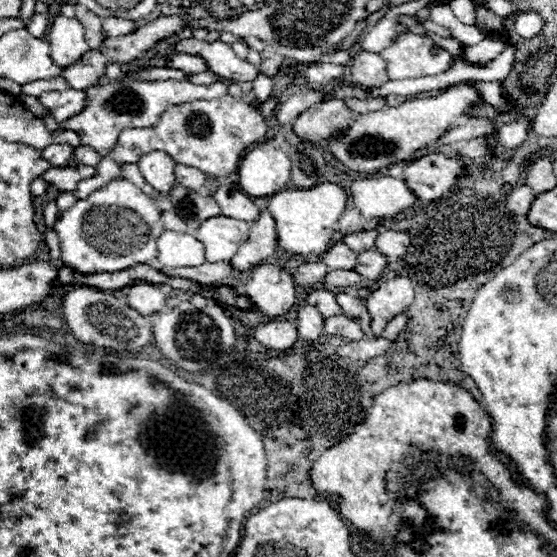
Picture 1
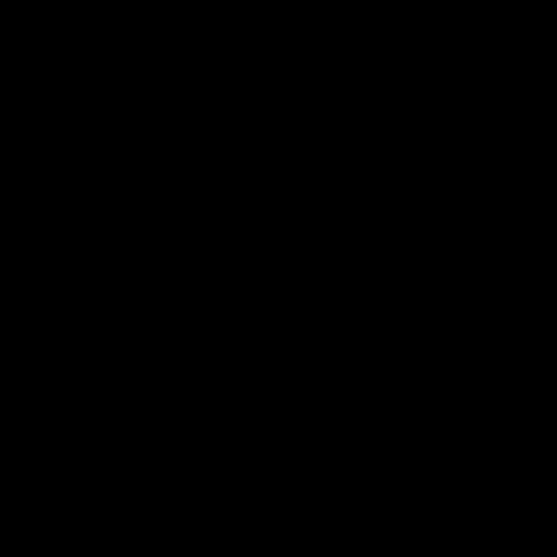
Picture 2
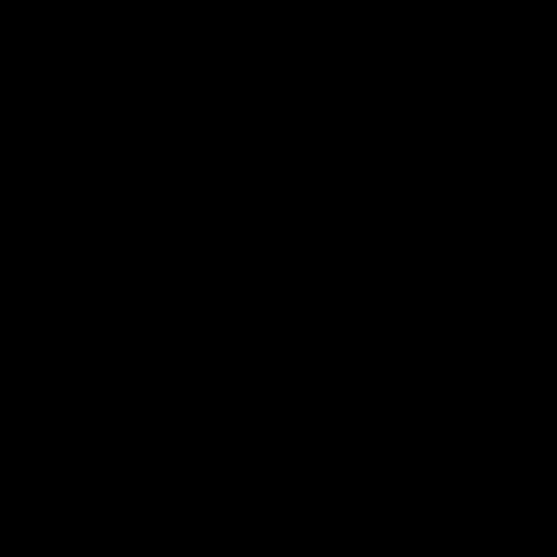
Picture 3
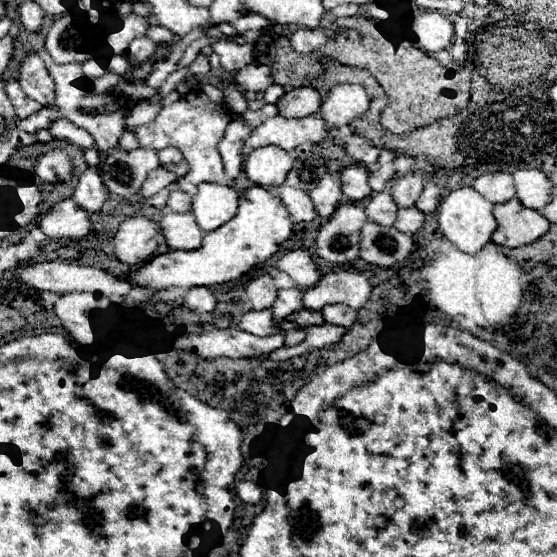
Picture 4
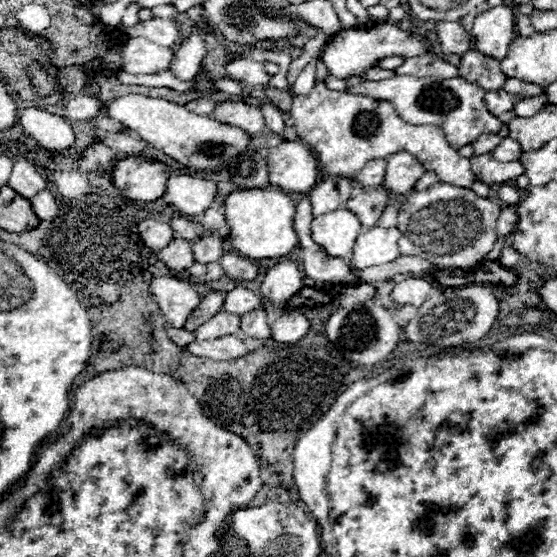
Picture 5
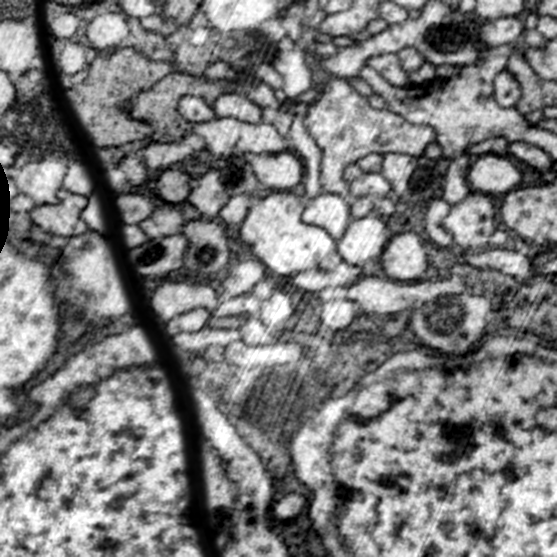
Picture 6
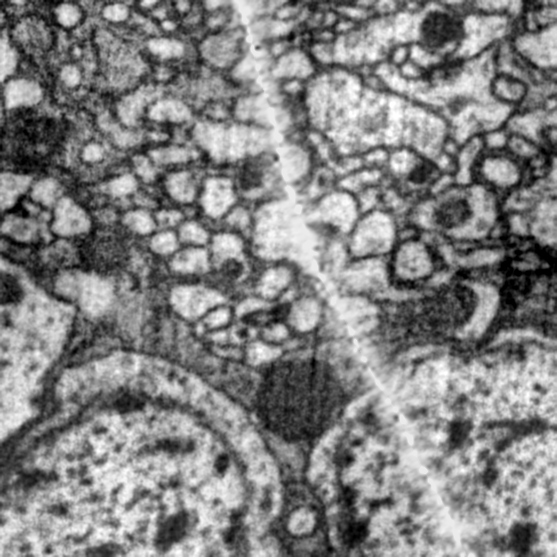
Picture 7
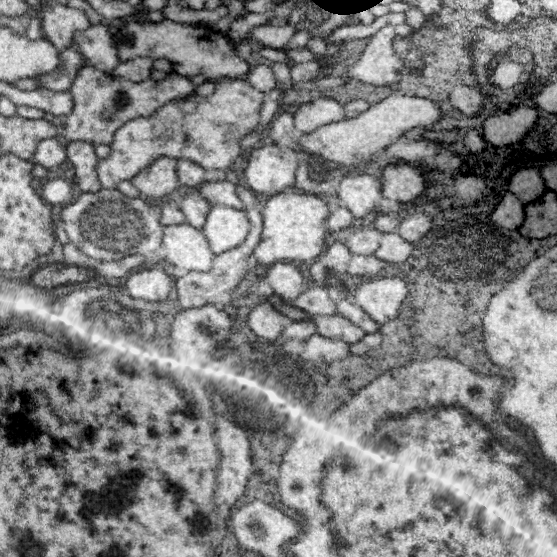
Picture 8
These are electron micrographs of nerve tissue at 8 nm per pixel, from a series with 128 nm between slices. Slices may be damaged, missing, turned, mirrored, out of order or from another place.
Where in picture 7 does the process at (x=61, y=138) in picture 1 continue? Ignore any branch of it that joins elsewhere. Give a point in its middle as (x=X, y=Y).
(x=464, y=177)

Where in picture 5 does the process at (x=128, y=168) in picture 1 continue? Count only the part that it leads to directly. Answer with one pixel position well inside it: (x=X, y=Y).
(x=430, y=178)

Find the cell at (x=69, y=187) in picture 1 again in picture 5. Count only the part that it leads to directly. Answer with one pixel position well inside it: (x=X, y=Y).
(x=487, y=169)

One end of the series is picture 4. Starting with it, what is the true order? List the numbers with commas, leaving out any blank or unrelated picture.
4, 6, 7, 8, 5, 1

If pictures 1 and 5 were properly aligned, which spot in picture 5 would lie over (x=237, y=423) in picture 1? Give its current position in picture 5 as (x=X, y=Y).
(x=319, y=423)

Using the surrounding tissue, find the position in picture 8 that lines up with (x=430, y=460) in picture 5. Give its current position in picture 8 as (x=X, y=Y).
(x=119, y=457)

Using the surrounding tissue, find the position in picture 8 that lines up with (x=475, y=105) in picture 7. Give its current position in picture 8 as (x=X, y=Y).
(x=85, y=114)

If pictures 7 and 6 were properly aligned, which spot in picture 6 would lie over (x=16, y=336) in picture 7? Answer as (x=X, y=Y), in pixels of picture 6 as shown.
(x=33, y=325)

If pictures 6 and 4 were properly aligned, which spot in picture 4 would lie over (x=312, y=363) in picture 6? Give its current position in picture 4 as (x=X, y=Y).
(x=219, y=356)

